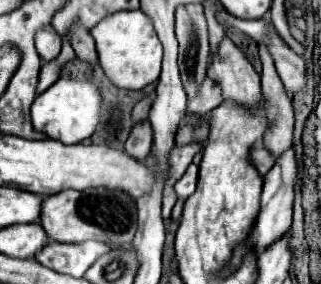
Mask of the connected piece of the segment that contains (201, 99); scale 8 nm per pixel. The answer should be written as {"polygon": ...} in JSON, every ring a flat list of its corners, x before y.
{"polygon":[[205,78,197,96,189,98,187,102,187,112,197,112,197,114,209,114,213,108,217,108,223,102,219,86,211,82,211,78]]}

